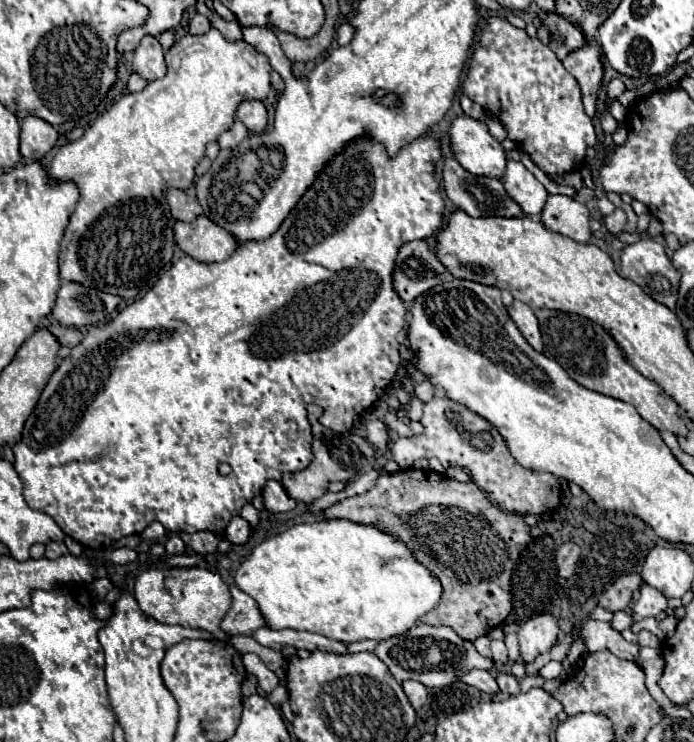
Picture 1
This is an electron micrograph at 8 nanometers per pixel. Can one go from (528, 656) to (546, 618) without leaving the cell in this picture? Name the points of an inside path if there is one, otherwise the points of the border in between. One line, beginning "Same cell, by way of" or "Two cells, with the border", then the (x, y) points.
Same cell, by way of (534, 636)

